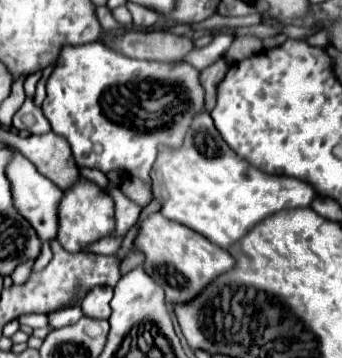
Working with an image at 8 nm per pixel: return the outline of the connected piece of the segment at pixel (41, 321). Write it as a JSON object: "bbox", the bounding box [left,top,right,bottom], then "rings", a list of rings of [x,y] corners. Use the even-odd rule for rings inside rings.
{"bbox":[19,313,47,329],"rings":[[[31,313],[31,315],[21,315],[21,317],[19,317],[19,323],[29,325],[29,327],[33,327],[33,329],[37,329],[37,327],[47,327],[47,315],[35,315],[35,313]]]}

